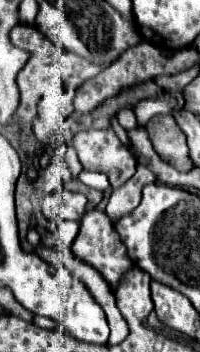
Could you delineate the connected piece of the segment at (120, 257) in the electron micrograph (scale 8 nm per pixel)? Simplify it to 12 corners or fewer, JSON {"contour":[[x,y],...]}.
{"contour":[[82,216],[72,244],[112,288],[132,266],[112,220]]}

